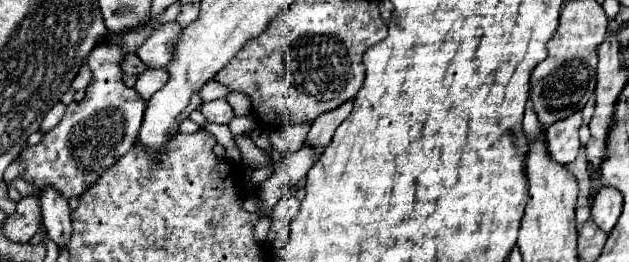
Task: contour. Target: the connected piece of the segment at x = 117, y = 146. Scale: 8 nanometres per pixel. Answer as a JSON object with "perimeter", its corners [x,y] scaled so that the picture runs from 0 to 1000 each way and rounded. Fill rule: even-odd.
{"perimeter":[[[159,160],[140,214],[140,252],[146,267],[146,313],[137,336],[137,366],[127,389],[114,389],[105,412],[99,466],[70,511],[64,550],[45,557],[35,580],[35,618],[41,656],[35,679],[54,695],[60,718],[86,710],[99,748],[127,748],[143,702],[162,672],[175,626],[197,595],[219,527],[223,466],[229,443],[232,389],[219,366],[213,336],[200,336],[194,313],[194,237],[197,191],[175,160]]]}

